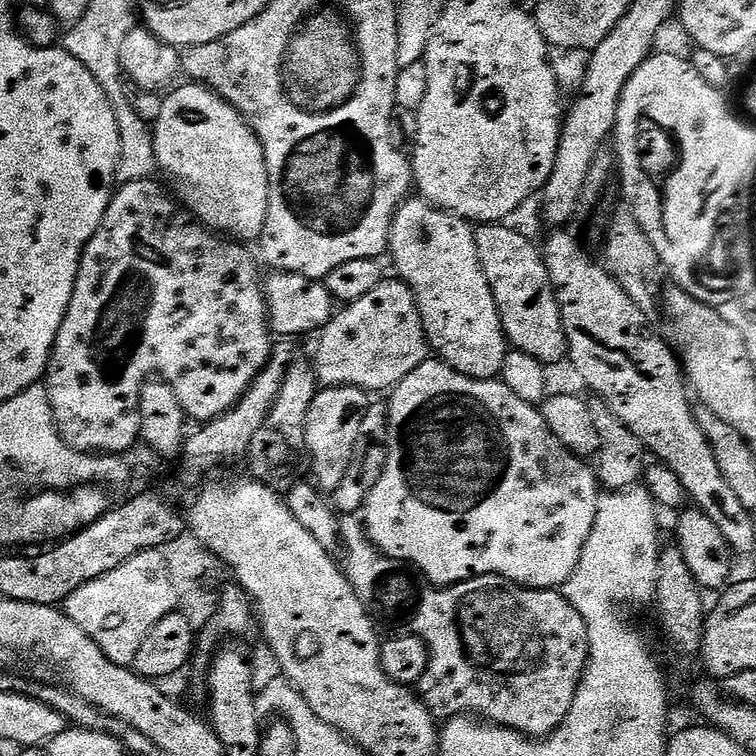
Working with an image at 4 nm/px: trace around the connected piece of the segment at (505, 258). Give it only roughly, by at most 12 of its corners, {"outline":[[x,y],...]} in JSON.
{"outline":[[507,223],[475,229],[509,345],[568,355],[543,251]]}

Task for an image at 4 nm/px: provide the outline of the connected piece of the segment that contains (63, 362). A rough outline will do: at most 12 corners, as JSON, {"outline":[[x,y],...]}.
{"outline":[[121,184],[48,359],[80,452],[153,377],[226,414],[272,356],[261,265]]}

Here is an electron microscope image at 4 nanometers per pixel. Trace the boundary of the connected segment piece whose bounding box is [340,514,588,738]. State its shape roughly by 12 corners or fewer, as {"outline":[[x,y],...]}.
{"outline":[[340,522],[373,617],[428,647],[418,695],[533,738],[574,706],[586,622],[501,576],[416,585]]}

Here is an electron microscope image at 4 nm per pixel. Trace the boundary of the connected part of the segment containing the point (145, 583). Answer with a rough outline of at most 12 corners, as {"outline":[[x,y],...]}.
{"outline":[[139,552],[62,608],[132,666],[178,605],[163,554]]}

